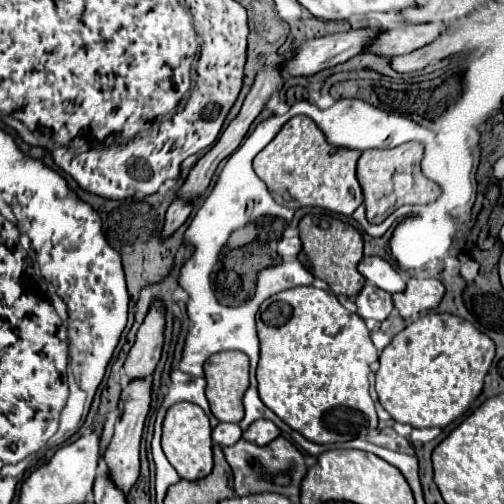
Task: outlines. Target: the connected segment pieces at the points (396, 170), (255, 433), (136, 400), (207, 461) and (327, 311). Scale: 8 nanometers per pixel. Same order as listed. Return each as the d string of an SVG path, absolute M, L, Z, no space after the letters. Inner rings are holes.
M407 142L385 150L365 150L357 160L357 180L363 190L363 204L369 222L381 222L389 212L403 204L429 204L437 200L439 186L427 180L421 172L423 146L419 142Z
M255 420L245 432L243 432L243 438L253 442L253 444L259 444L259 446L265 446L269 444L273 438L277 438L281 432L279 428L271 422L271 420Z
M135 380L133 384L127 384L123 388L121 400L119 400L119 422L115 424L115 434L103 454L103 462L105 462L109 478L125 496L129 494L129 490L133 488L133 484L139 478L139 442L141 442L141 434L143 434L145 416L149 412L149 404L151 404L149 390L151 390L149 380Z
M189 402L173 404L163 420L163 436L161 436L161 448L171 462L171 466L177 470L177 474L185 480L201 480L205 478L213 468L213 454L211 454L211 426L209 418L201 408Z
M297 286L297 288L289 288L283 290L271 298L267 298L259 312L257 312L257 336L259 336L259 348L261 348L261 358L259 358L259 366L257 366L257 384L259 384L259 396L263 400L263 404L273 410L285 424L289 424L293 430L297 430L299 434L303 434L307 440L313 440L315 444L335 444L335 442L347 442L357 438L361 432L363 436L377 428L377 414L375 414L375 404L369 396L369 374L371 374L371 364L379 358L371 338L369 338L369 330L365 326L365 322L349 312L345 306L339 304L339 300L335 298L335 294L315 288L315 286Z

